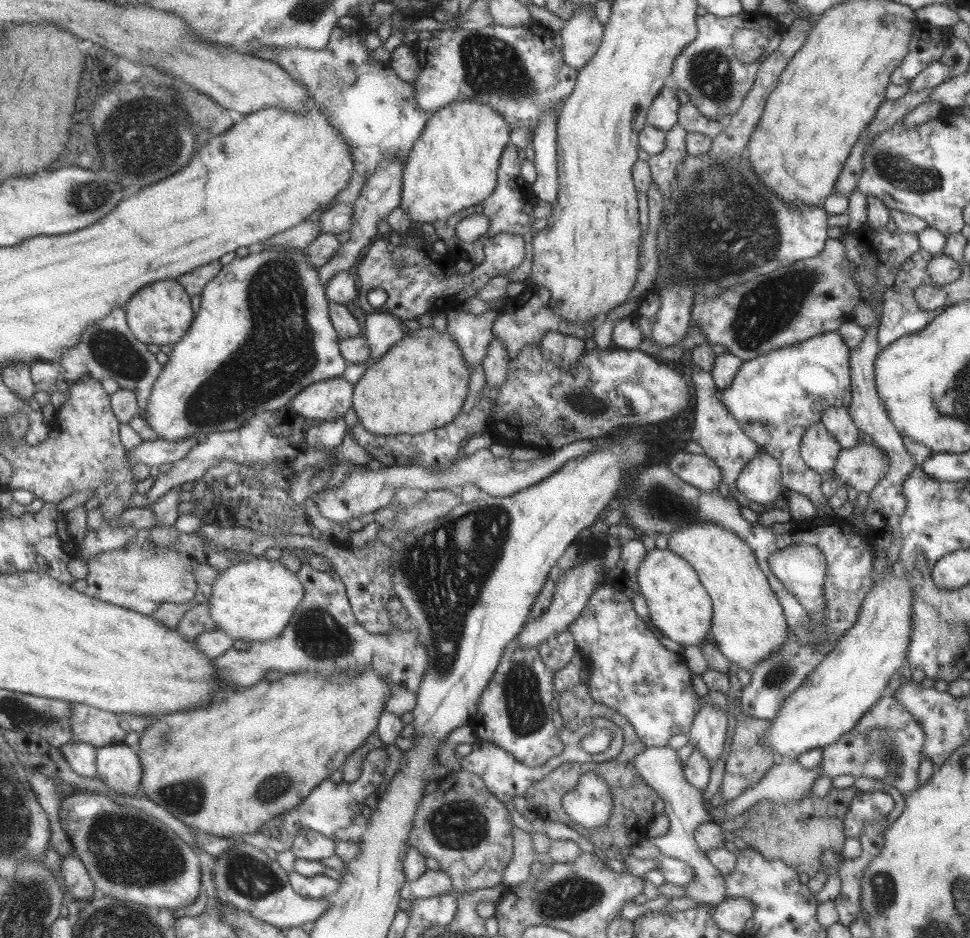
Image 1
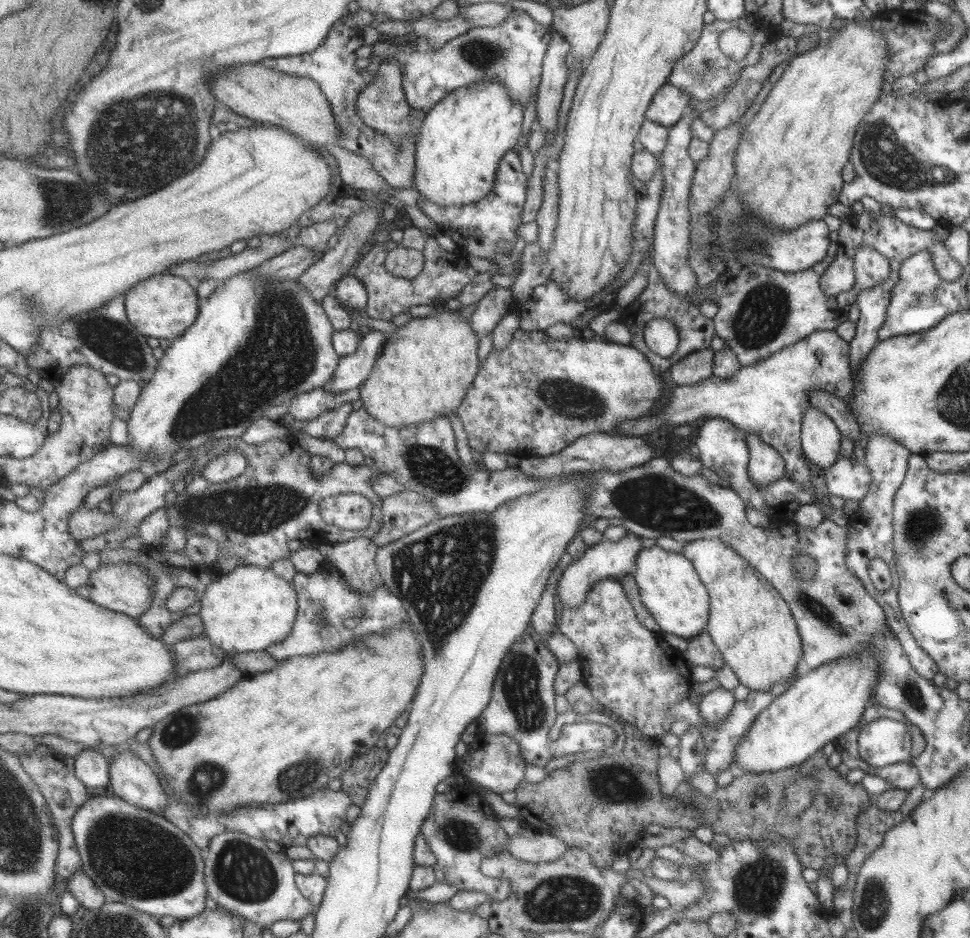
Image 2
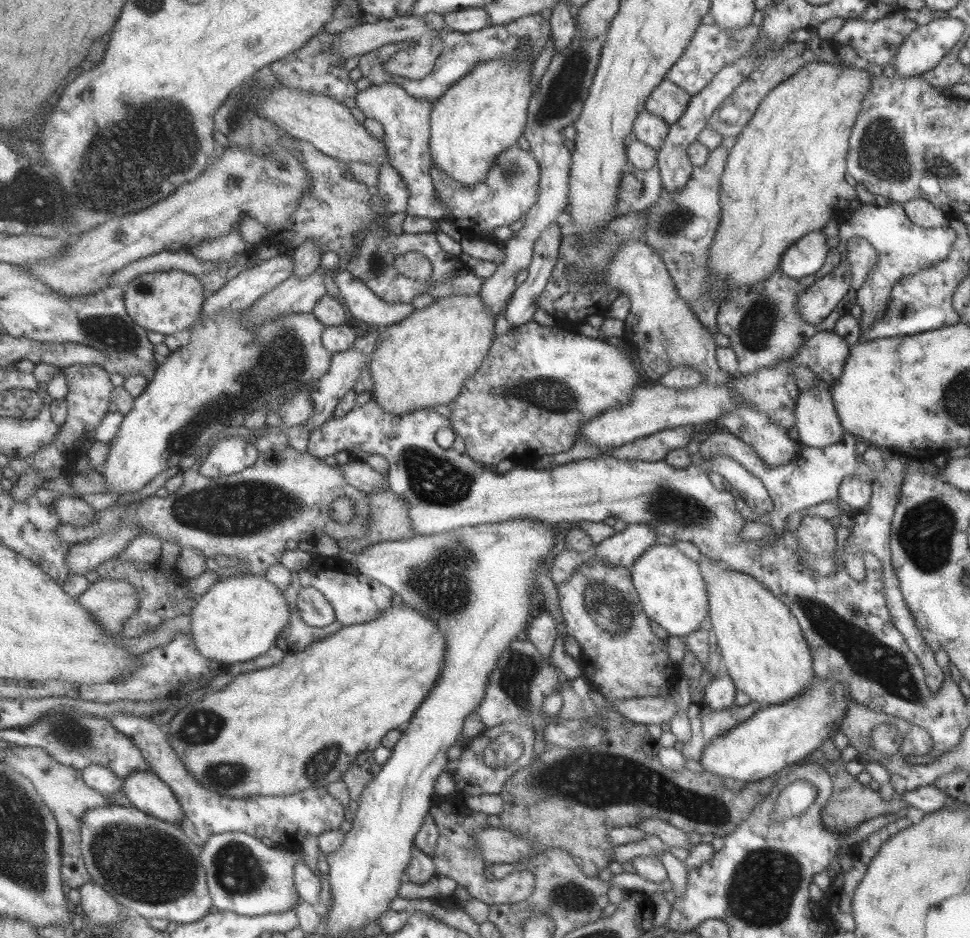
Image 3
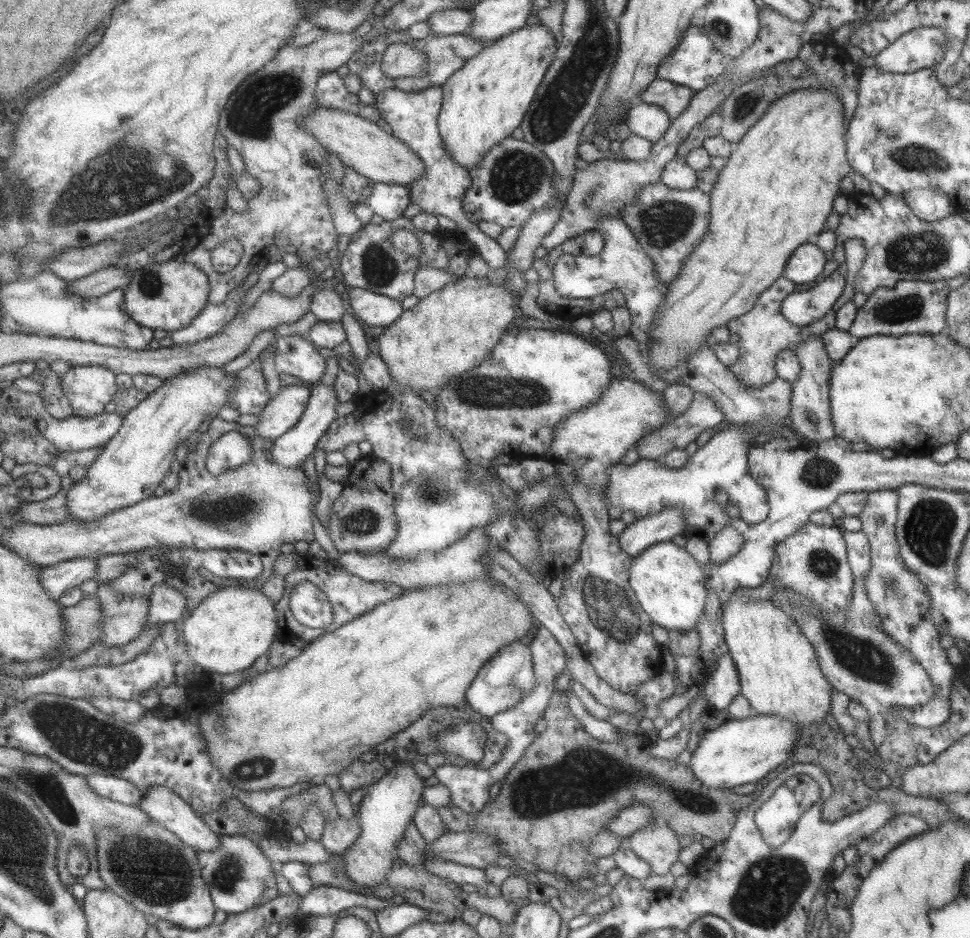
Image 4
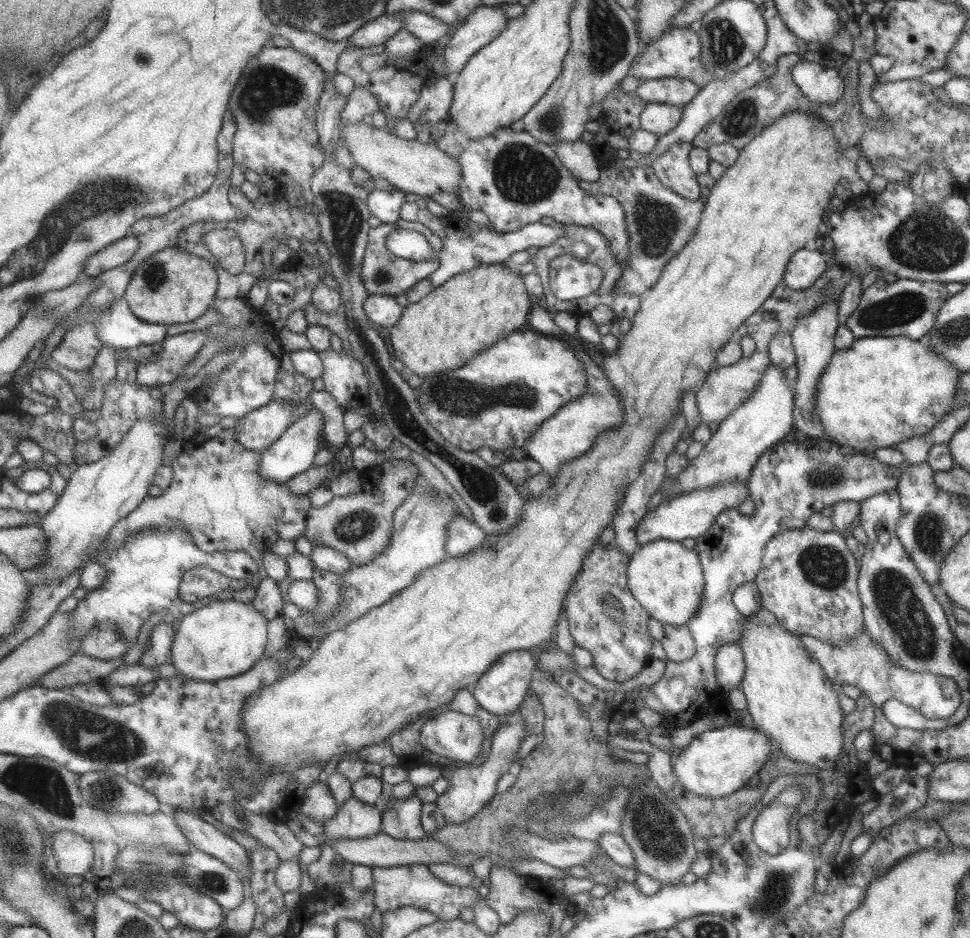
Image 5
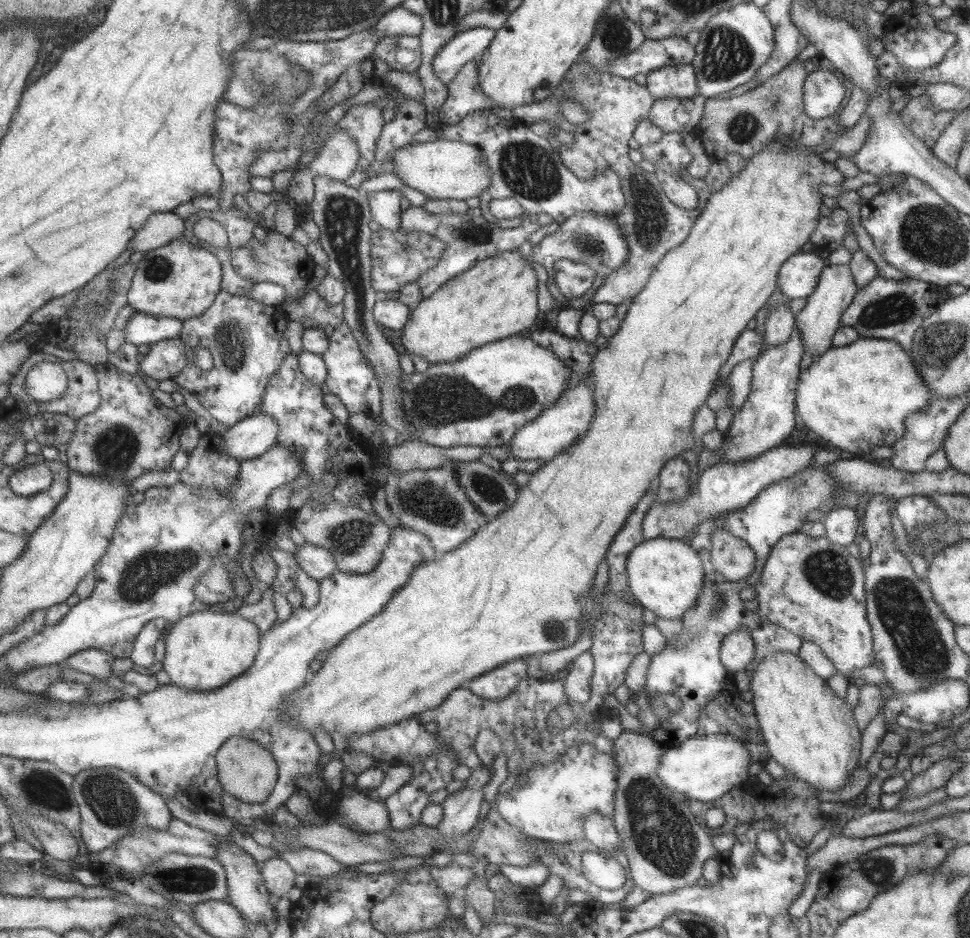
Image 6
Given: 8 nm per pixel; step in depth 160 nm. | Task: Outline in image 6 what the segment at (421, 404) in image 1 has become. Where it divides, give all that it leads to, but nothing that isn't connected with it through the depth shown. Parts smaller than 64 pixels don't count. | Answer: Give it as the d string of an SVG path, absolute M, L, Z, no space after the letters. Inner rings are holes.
M517 250L506 251L475 263L443 287L435 290L429 298L421 299L410 311L401 329L400 340L405 351L409 356L417 355L424 358L430 365L441 362L453 363L479 346L517 335L521 330L529 328L537 316L536 299L539 283L530 263L530 258L521 257Z

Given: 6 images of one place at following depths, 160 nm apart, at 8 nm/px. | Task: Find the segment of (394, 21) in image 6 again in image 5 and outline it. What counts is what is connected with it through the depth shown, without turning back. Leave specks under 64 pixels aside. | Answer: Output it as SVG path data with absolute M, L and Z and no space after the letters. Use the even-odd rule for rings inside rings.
M410 11L404 18L404 28L413 36L422 40L423 44L433 44L448 34L450 25L441 22L430 14Z

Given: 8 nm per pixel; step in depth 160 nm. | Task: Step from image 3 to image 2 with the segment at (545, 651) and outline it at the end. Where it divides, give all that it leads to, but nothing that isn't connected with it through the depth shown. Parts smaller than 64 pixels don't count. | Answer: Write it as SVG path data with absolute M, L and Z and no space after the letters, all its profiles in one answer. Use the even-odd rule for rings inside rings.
M566 552L561 555L559 562L552 568L539 602L530 616L533 630L543 641L551 633L558 632L559 630L557 624L555 624L555 598L553 598L553 592L556 590L561 573L572 560L572 556Z

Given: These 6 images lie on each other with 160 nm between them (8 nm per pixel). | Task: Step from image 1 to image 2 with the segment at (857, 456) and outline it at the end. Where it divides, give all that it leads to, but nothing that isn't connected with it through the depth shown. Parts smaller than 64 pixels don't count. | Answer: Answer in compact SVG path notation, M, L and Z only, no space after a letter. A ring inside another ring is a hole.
M839 456L824 474L827 493L844 500L861 500L871 485L871 475L863 462Z

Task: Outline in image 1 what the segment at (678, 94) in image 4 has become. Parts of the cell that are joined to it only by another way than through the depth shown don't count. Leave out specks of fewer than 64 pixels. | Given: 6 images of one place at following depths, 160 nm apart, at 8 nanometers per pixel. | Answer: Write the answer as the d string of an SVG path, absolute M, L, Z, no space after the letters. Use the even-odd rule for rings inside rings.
M663 87L652 100L646 112L646 124L667 132L677 122L677 111L681 106L675 89Z

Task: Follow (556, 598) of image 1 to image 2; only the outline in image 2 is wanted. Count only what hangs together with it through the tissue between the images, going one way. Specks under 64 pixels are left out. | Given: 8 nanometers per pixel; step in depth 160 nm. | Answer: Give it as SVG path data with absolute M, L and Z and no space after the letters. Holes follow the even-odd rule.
M629 532L619 541L613 542L603 538L594 545L586 547L585 552L579 558L572 560L561 573L556 585L561 604L575 608L584 601L594 582L604 578L621 579L626 574L633 574L636 571L636 556L641 548L639 536Z

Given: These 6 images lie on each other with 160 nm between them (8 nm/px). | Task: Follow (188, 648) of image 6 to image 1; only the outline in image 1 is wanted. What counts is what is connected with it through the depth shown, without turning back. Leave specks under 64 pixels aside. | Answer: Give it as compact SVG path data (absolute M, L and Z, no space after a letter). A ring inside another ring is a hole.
M253 556L220 573L209 601L218 628L230 634L233 640L270 641L279 637L289 624L303 595L297 573L287 570L277 559Z

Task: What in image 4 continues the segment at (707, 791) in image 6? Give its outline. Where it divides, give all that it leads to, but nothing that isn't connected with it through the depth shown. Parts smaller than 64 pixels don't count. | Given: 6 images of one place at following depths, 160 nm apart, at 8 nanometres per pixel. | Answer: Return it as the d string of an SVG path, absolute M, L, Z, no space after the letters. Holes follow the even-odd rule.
M751 713L750 717L744 720L730 719L723 721L720 726L706 733L695 750L691 753L691 760L688 764L691 774L702 785L709 788L730 789L739 784L756 783L767 775L767 773L778 769L789 758L793 744L799 739L799 731L795 724L783 720L777 716L765 716Z

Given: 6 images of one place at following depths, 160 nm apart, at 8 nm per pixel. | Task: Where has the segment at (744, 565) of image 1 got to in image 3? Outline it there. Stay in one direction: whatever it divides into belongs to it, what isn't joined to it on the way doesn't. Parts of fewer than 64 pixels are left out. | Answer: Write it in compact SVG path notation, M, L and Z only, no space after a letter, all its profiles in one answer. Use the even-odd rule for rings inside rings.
M702 556L698 569L708 600L706 624L715 637L718 654L735 689L760 707L766 707L779 706L811 686L811 679L815 677L811 653L787 605L756 578L723 569L713 559Z

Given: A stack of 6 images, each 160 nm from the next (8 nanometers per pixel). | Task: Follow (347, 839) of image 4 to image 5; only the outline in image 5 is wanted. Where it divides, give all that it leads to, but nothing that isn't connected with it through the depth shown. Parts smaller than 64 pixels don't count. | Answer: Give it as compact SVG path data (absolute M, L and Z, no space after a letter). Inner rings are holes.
M350 796L338 807L335 816L321 826L320 844L327 839L359 839L373 837L381 832L381 812L372 804Z

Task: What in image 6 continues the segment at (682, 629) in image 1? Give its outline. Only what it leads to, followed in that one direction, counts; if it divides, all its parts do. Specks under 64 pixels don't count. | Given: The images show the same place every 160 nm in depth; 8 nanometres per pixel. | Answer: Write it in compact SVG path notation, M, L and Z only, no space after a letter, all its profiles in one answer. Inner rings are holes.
M657 537L643 540L629 551L626 558L626 577L630 593L642 608L647 608L659 618L681 619L683 613L695 604L697 595L702 589L702 562L696 550L693 550L687 543L677 539Z

